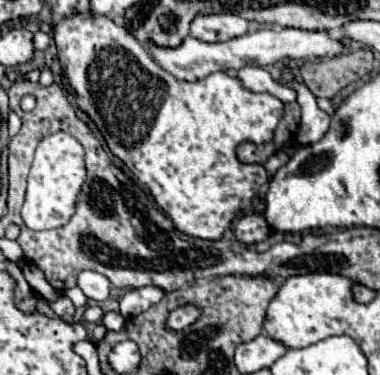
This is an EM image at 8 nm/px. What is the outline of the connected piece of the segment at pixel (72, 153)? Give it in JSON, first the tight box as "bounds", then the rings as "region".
{"bounds":[22,132,86,230],"region":[[[66,132],[46,136],[36,148],[36,156],[28,174],[28,190],[22,206],[24,224],[32,230],[50,230],[70,222],[70,218],[76,212],[76,202],[84,178],[86,178],[86,166],[84,166],[82,144]]]}

